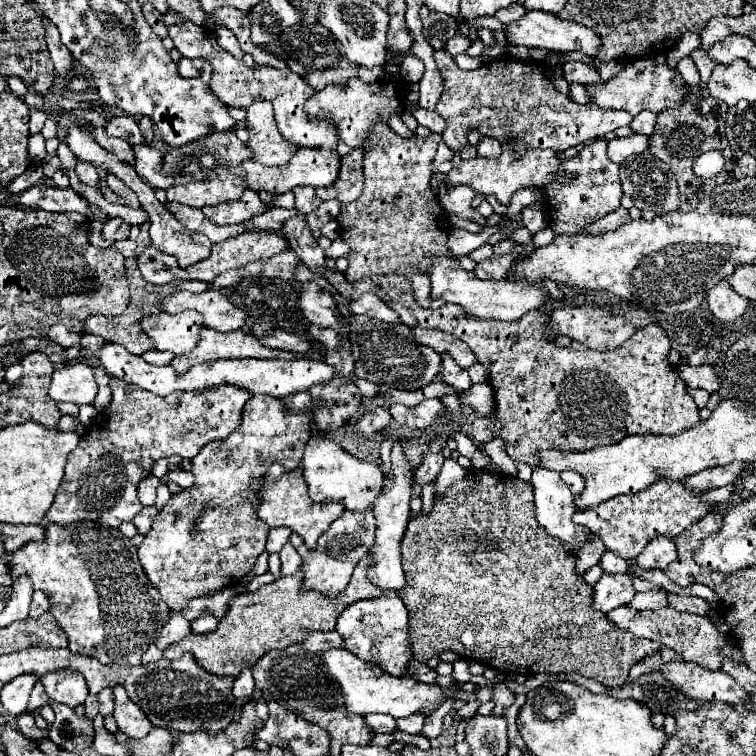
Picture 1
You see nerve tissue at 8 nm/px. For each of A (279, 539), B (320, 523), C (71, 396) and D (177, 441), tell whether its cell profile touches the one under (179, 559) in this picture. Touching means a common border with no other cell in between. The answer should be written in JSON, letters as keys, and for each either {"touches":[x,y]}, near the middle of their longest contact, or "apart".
{"A":{"touches":[266,539]},"B":{"touches":[262,483]},"C":"apart","D":{"touches":[228,435]}}

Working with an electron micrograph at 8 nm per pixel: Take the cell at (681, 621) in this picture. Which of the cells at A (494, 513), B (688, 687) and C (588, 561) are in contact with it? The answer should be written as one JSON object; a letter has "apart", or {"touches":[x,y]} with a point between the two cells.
{"A":{"touches":[631,632]},"B":{"touches":[699,665]},"C":"apart"}

